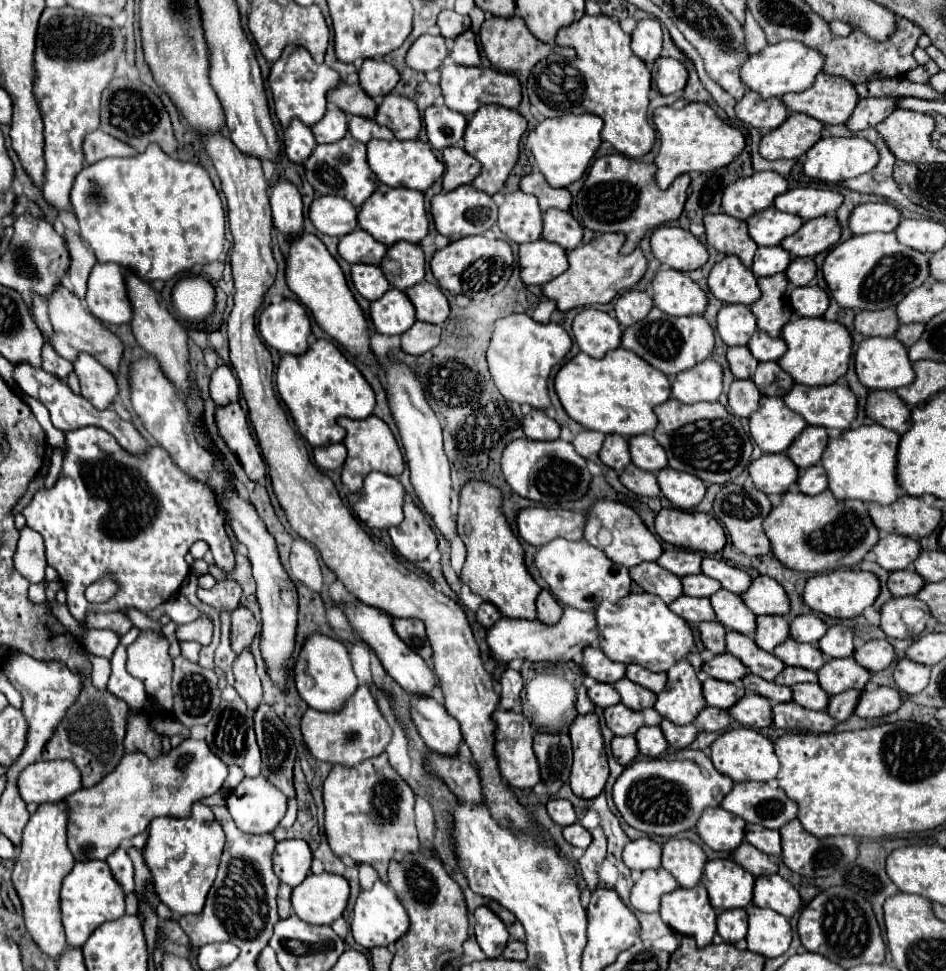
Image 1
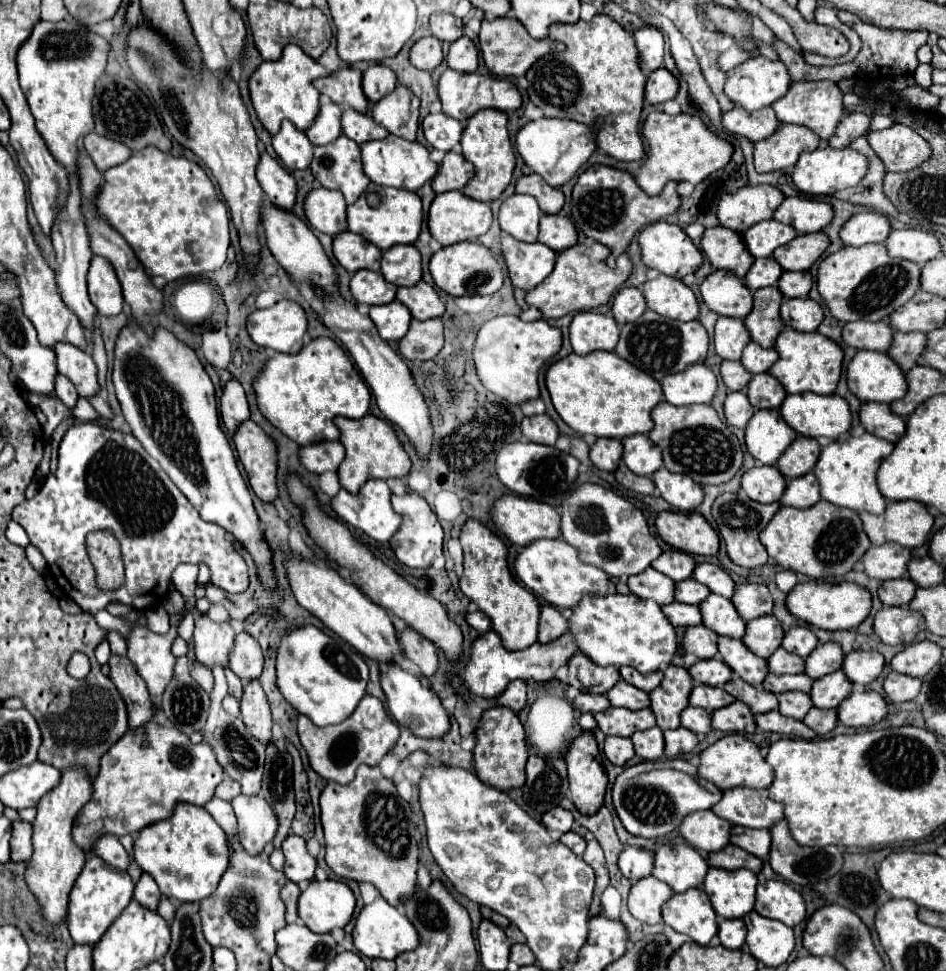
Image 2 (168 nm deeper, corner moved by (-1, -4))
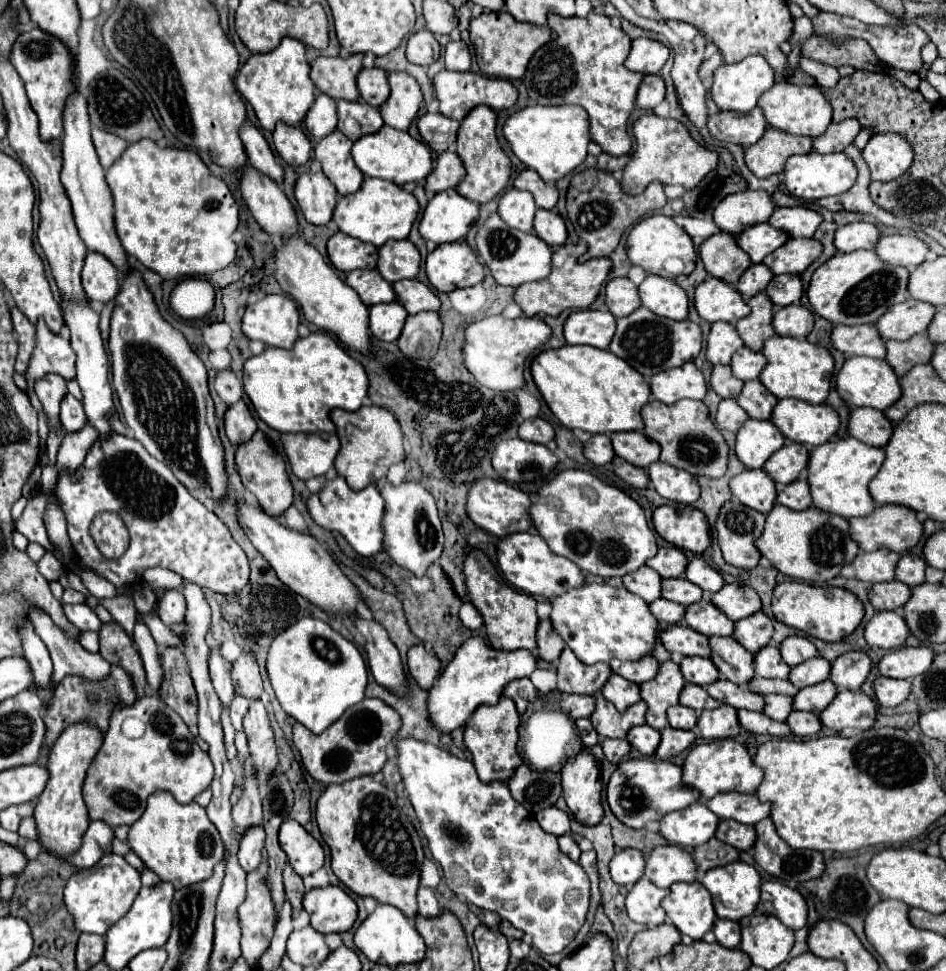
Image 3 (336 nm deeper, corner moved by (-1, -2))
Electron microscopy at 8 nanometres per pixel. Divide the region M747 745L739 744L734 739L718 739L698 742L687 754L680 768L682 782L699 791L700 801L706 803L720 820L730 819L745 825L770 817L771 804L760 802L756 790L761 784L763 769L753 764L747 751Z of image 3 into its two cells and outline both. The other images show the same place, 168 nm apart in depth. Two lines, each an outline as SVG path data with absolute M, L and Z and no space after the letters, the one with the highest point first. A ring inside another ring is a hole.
M718 739L698 742L687 754L687 758L680 768L682 782L699 791L700 801L706 803L715 795L724 792L739 792L742 794L756 793L761 784L763 769L753 764L752 757L747 751L747 745L739 744L734 739Z
M724 792L715 795L706 802L720 820L730 819L745 825L755 823L770 817L771 804L760 802L756 793L742 794L739 792Z

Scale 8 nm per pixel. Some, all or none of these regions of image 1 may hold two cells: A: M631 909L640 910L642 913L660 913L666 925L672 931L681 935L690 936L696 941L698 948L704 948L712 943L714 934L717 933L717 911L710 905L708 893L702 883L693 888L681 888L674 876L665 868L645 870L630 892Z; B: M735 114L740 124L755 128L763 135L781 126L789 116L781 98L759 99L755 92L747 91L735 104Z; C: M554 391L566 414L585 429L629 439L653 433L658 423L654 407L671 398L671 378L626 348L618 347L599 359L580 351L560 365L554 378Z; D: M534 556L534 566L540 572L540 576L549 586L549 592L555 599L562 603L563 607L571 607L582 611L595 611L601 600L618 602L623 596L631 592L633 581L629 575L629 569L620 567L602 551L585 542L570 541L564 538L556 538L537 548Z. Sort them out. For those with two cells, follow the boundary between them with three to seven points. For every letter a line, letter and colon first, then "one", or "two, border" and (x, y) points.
A: two, border (679, 887), (676, 887), (660, 898), (659, 912)
B: one
C: one
D: one

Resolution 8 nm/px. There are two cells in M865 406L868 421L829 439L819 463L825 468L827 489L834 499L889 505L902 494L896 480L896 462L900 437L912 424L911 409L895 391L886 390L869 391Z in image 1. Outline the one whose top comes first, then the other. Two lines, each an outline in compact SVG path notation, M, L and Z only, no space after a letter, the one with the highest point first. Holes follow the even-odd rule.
M872 390L867 394L865 414L868 422L903 435L911 427L911 409L895 391Z
M866 422L863 425L856 424L851 429L842 432L840 436L829 439L822 459L819 463L825 468L827 476L827 489L830 489L831 495L836 500L861 500L861 502L877 503L889 505L895 502L899 495L902 494L896 480L896 462L898 446L901 435L881 427L873 422Z

